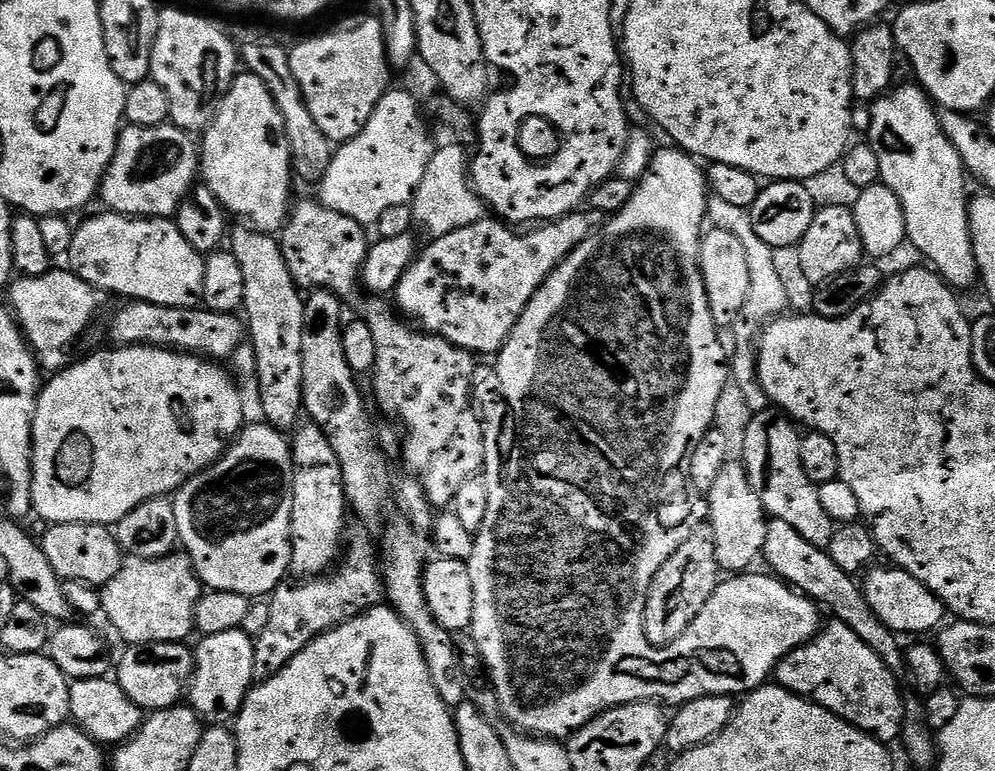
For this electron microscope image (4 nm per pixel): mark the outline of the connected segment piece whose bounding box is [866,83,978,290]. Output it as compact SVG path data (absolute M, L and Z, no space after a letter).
M915 83L904 84L901 88L893 87L871 105L872 117L868 120L867 143L872 145L874 154L878 154L878 170L881 181L894 194L898 194L898 202L902 202L902 210L906 218L906 240L913 244L926 259L927 263L953 289L968 288L978 280L976 259L972 249L972 235L968 225L969 193L964 193L966 169L960 160L958 150L950 146L950 138L942 134L938 108L927 92Z

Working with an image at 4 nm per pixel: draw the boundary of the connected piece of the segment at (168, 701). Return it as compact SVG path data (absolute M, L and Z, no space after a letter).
M158 642L157 644L134 644L125 647L124 653L119 653L118 667L114 676L120 689L130 698L130 702L137 704L141 710L159 710L162 708L175 708L185 699L192 682L192 673L196 670L196 658L191 647L181 642Z

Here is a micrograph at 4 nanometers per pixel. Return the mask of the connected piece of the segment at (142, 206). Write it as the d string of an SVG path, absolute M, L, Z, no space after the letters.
M169 122L158 126L128 126L120 133L116 153L104 171L98 193L105 209L123 216L172 218L198 180L198 144Z

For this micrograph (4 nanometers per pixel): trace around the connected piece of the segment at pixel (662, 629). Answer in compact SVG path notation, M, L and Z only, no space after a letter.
M701 526L696 529L668 561L658 570L652 580L650 594L644 611L644 629L646 638L653 648L666 647L674 642L694 620L707 599L715 592L718 583L718 565L716 562L716 543L712 540L711 531Z

